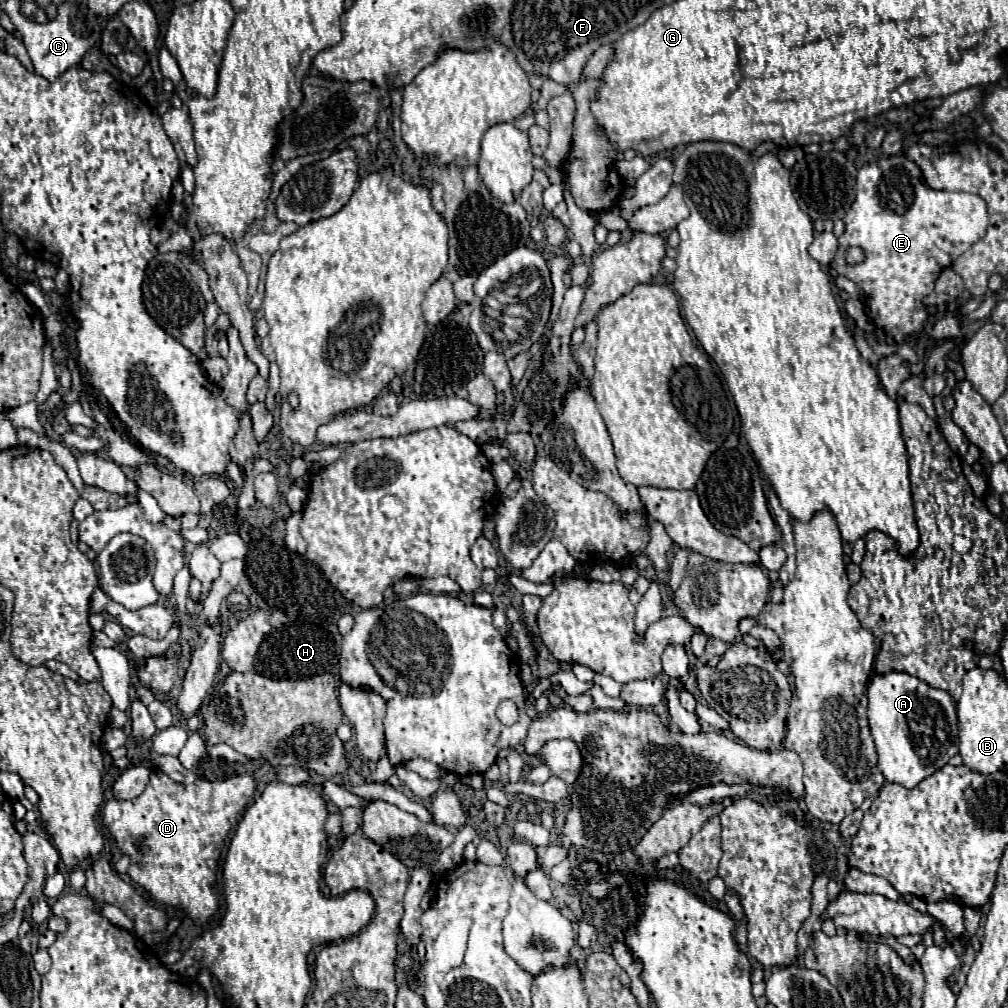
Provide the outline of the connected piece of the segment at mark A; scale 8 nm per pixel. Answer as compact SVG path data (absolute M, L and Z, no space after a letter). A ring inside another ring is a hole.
M890 672L884 676L872 676L866 696L868 724L878 752L878 768L888 782L914 788L948 764L958 752L958 720L948 692L930 688L926 682L910 674Z

